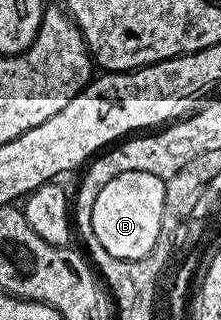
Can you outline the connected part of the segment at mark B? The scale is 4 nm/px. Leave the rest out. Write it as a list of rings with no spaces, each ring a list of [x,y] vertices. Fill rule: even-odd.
[[[126,171],[116,176],[116,180],[108,180],[92,209],[93,231],[100,244],[104,244],[104,252],[128,261],[148,257],[156,244],[156,236],[160,236],[165,203],[166,179],[152,176],[152,172]]]

